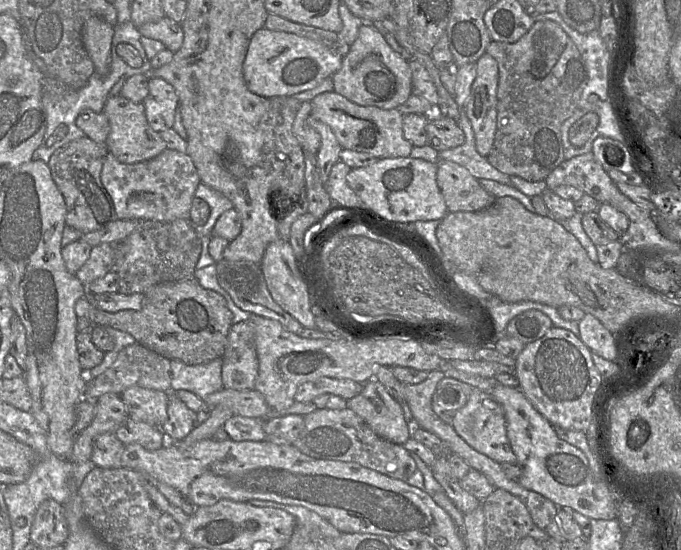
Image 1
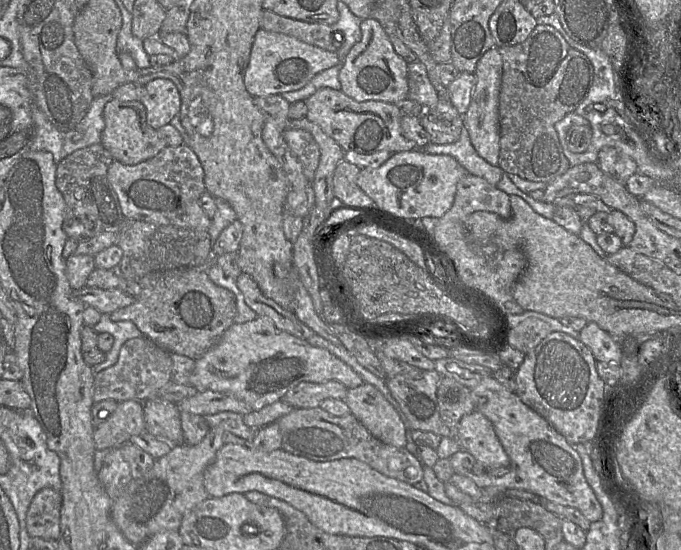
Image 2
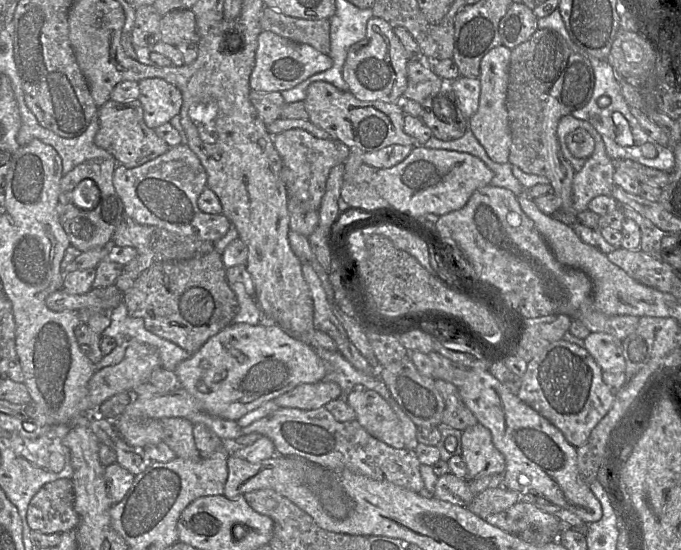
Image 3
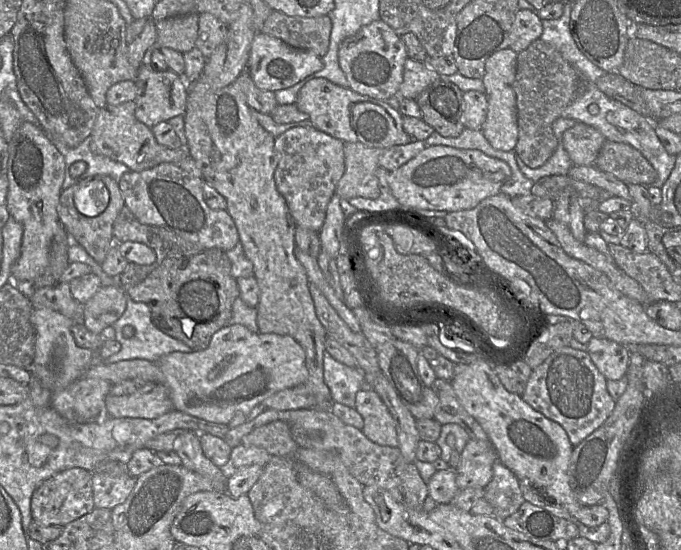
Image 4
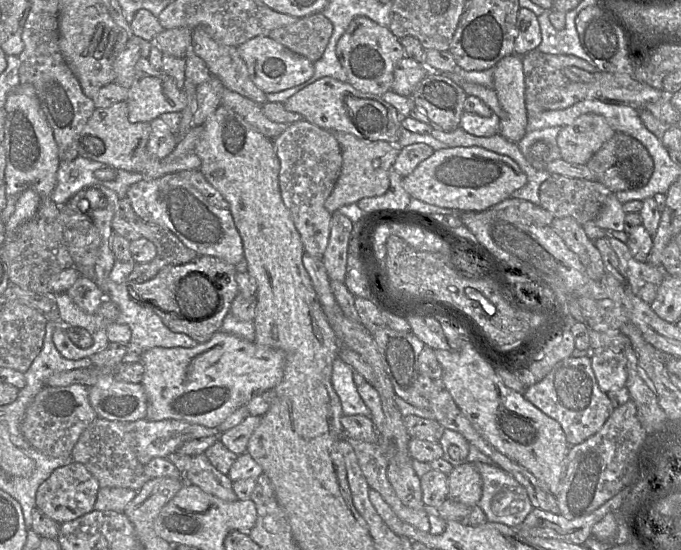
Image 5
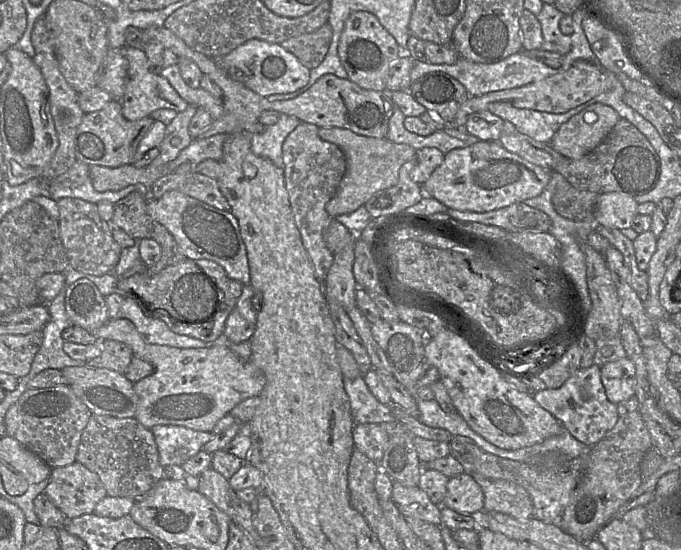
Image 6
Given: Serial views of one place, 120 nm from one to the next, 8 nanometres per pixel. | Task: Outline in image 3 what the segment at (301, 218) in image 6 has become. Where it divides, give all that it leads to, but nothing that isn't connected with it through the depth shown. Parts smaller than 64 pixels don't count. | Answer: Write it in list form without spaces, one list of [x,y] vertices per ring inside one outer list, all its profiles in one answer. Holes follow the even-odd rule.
[[[291,129],[273,136],[273,144],[282,160],[281,179],[286,186],[288,197],[296,199],[305,210],[318,211],[331,169],[344,164],[350,148],[334,139],[316,138],[301,129]]]

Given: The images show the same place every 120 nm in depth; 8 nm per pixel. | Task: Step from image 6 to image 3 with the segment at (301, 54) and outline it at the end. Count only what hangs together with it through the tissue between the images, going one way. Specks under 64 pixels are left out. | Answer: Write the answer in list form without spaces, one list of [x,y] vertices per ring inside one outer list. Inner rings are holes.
[[[264,7],[260,15],[262,31],[271,31],[300,44],[307,44],[322,54],[330,52],[330,20],[306,20],[290,17]]]

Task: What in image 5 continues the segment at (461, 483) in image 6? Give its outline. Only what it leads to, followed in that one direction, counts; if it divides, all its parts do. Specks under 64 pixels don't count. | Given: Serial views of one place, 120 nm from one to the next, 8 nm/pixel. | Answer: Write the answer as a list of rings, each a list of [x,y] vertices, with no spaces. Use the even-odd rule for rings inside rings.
[[[465,462],[448,474],[448,498],[473,507],[482,497],[483,481],[476,466]]]

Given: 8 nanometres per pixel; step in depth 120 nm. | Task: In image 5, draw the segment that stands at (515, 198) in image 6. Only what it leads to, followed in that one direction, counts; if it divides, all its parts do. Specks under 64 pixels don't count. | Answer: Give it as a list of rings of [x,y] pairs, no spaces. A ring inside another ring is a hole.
[[[479,146],[435,150],[402,180],[402,186],[411,198],[441,208],[469,212],[490,209],[526,183],[526,174],[512,158]]]

